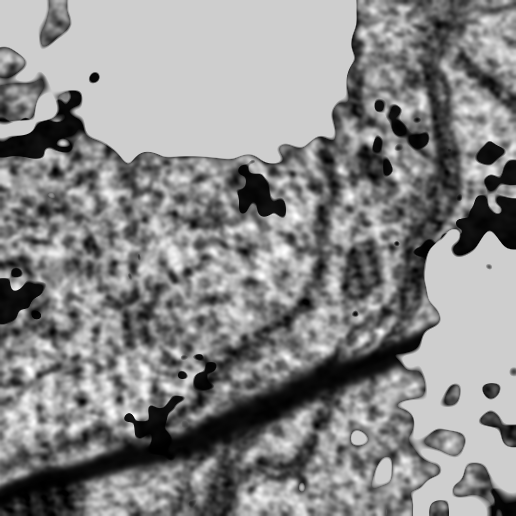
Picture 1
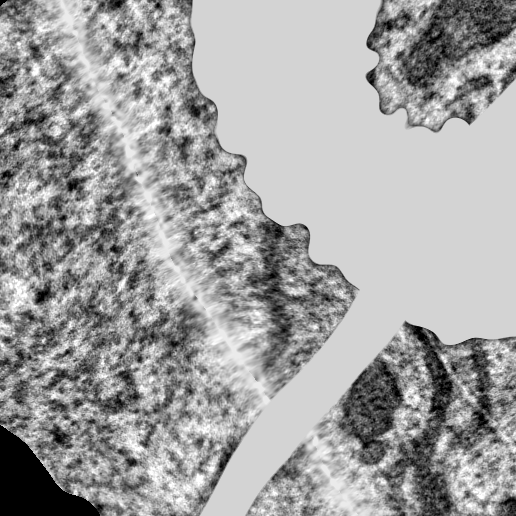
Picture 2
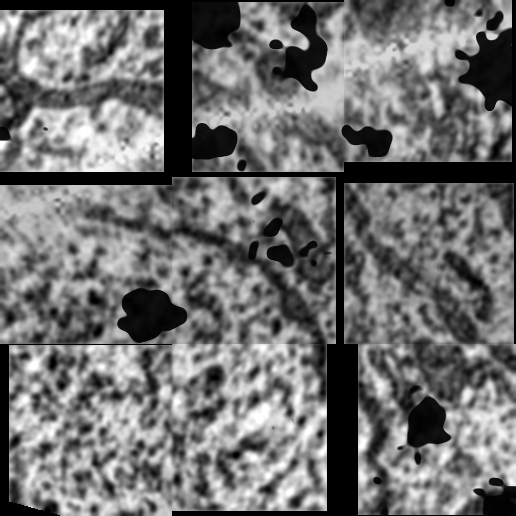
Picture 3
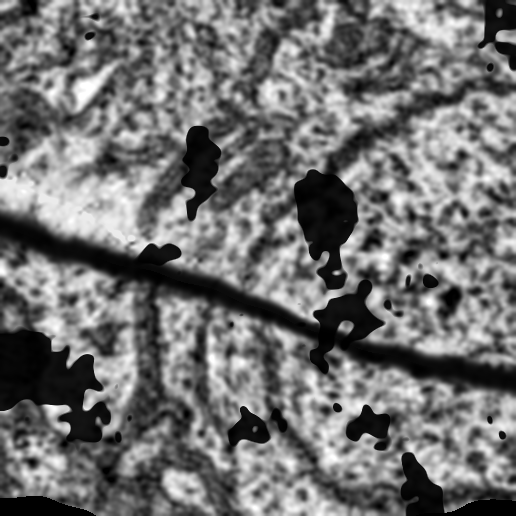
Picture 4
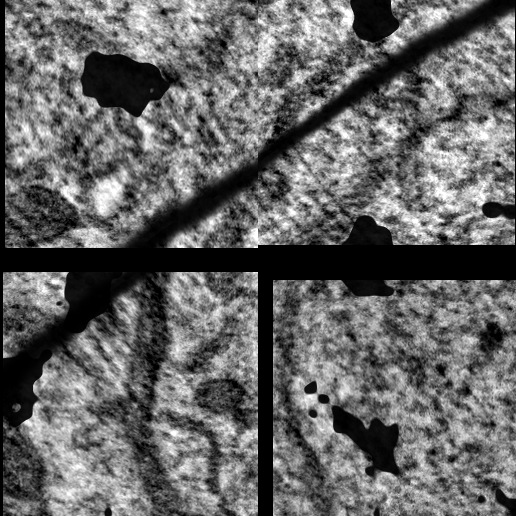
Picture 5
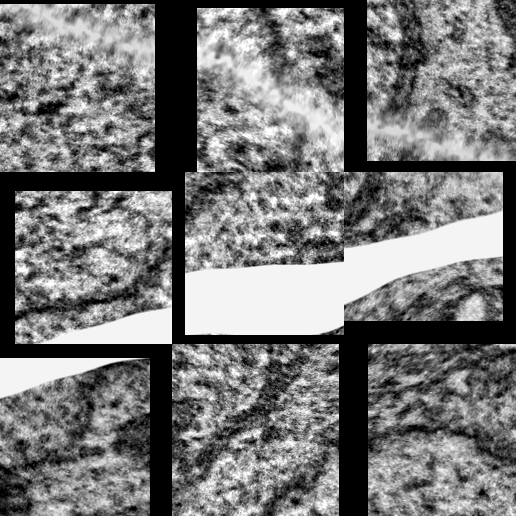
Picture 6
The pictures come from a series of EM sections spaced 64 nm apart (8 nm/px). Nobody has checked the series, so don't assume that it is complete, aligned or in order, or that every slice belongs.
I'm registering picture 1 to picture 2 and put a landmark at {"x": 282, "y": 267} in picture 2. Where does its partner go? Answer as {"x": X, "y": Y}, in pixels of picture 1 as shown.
{"x": 250, "y": 350}

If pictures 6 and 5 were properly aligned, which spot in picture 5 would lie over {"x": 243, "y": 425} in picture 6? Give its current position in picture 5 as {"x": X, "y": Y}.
{"x": 313, "y": 86}

